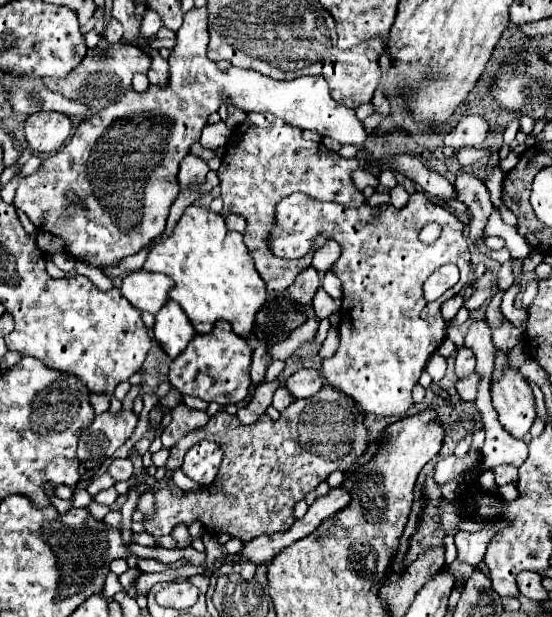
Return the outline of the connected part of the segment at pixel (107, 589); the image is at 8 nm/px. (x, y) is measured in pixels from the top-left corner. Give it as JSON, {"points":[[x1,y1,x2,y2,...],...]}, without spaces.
{"points":[[109,572,106,577,106,581,103,587,103,595,106,599,113,597,114,594,123,590,122,585,119,582,118,576]]}

